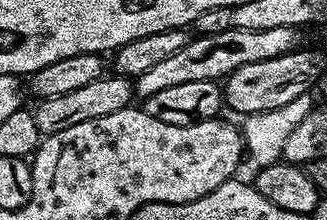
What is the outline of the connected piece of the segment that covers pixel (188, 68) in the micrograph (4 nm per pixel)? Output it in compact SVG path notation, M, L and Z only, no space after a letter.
M274 26L269 32L243 32L240 28L226 30L225 33L201 35L190 39L177 53L138 75L134 81L135 94L142 99L153 96L159 90L182 85L183 82L200 80L221 80L227 78L244 64L269 60L297 50L300 46L301 32L294 27Z

